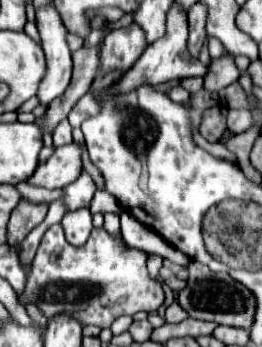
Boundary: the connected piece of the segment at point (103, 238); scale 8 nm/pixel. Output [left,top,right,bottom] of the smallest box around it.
[20,223,164,327]

